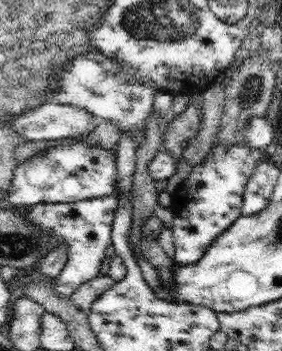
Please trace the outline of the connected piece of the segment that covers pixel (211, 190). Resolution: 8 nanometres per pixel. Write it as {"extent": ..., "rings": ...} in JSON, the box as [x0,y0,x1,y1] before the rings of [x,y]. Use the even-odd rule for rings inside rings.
{"extent":[168,143,256,265],"rings":[[[215,143],[206,159],[194,165],[171,194],[168,209],[173,212],[174,261],[178,265],[197,263],[215,238],[242,215],[244,191],[256,166],[255,160],[247,145]]]}

